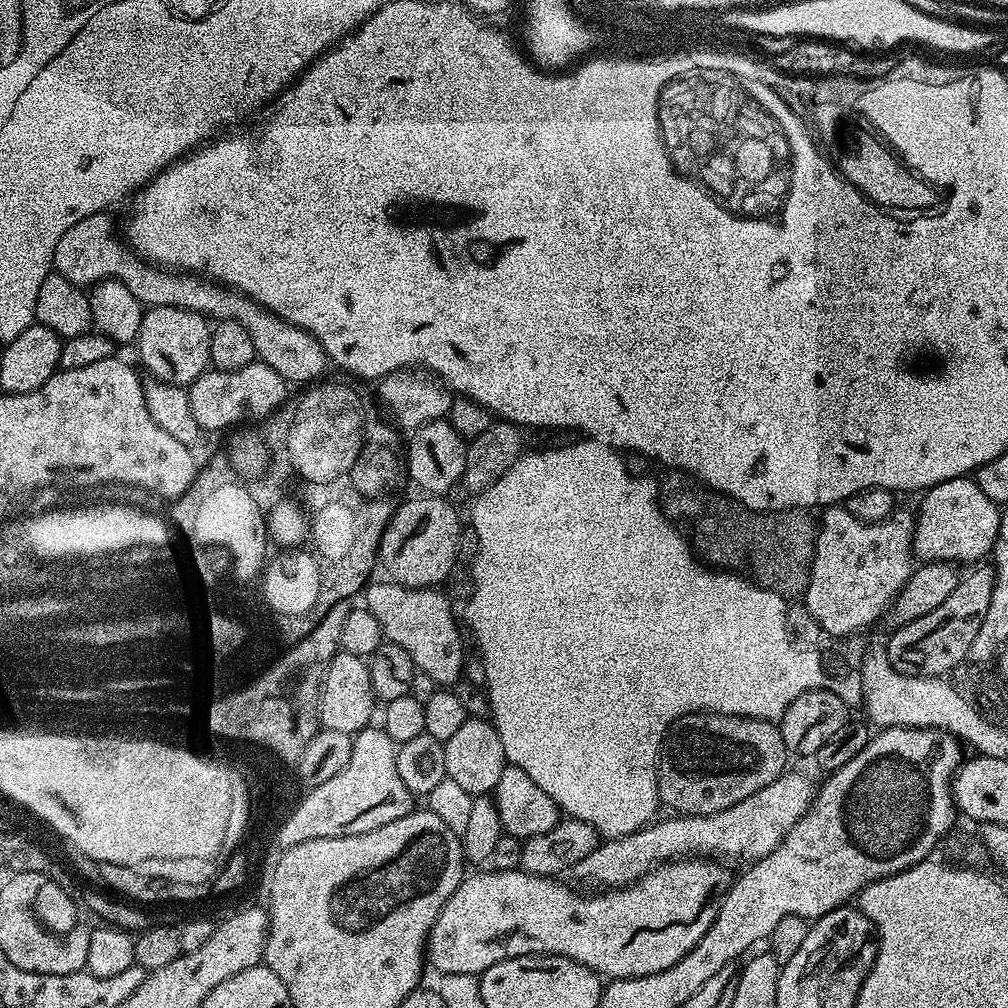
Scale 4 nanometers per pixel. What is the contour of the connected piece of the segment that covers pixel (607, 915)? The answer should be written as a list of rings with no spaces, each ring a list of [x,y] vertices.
[[[708,858],[669,860],[667,864],[651,868],[642,879],[627,888],[600,890],[589,900],[583,900],[570,885],[559,884],[561,881],[551,876],[532,876],[523,870],[480,870],[477,876],[465,875],[458,890],[454,890],[446,906],[442,906],[428,935],[426,960],[431,967],[433,964],[437,968],[437,973],[470,974],[474,977],[479,977],[481,972],[503,960],[533,954],[565,956],[585,964],[609,981],[658,974],[686,958],[702,934],[710,930],[720,903],[728,892],[730,875],[724,868],[727,867],[723,863]]]

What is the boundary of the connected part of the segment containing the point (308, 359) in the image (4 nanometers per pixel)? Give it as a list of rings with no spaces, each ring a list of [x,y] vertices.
[[[107,211],[95,212],[70,226],[70,230],[58,238],[52,259],[52,267],[58,275],[81,286],[91,286],[100,280],[117,280],[126,286],[126,290],[130,290],[130,294],[134,294],[134,298],[138,298],[141,306],[174,306],[198,312],[216,322],[232,320],[250,334],[258,360],[276,370],[289,385],[308,386],[324,376],[324,367],[329,367],[330,361],[319,342],[306,330],[281,320],[242,292],[226,288],[199,274],[161,270],[157,265],[140,259],[118,235],[118,228],[112,225],[108,215]]]

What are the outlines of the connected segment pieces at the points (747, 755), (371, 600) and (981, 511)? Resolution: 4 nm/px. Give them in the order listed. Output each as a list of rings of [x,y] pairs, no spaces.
[[[717,712],[686,714],[668,727],[664,745],[660,748],[656,770],[658,795],[665,805],[672,807],[673,813],[709,816],[742,802],[742,798],[750,798],[750,794],[762,790],[762,786],[770,786],[770,782],[784,775],[789,767],[788,759],[790,753],[782,742],[780,729],[771,720],[727,716]]]
[[[369,583],[366,588],[366,607],[378,620],[383,639],[402,646],[416,663],[417,672],[425,672],[438,686],[452,686],[461,679],[466,648],[452,613],[452,604],[436,588],[407,588],[404,584]]]
[[[971,475],[936,484],[927,489],[919,500],[920,509],[915,509],[912,526],[912,550],[917,561],[944,562],[952,558],[948,556],[957,556],[972,566],[991,553],[998,538],[1001,509],[986,498],[982,490],[978,490]]]

